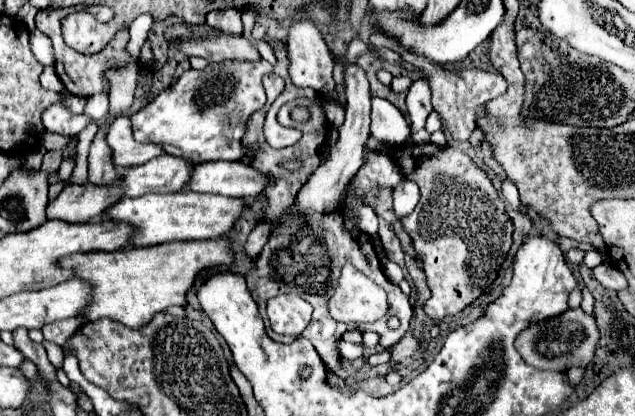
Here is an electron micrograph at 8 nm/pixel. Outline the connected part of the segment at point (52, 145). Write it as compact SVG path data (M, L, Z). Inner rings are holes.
M44 132L44 134L40 136L40 140L42 140L42 144L44 144L46 150L62 150L62 148L70 142L70 138L54 136L54 134L48 134L48 132Z

